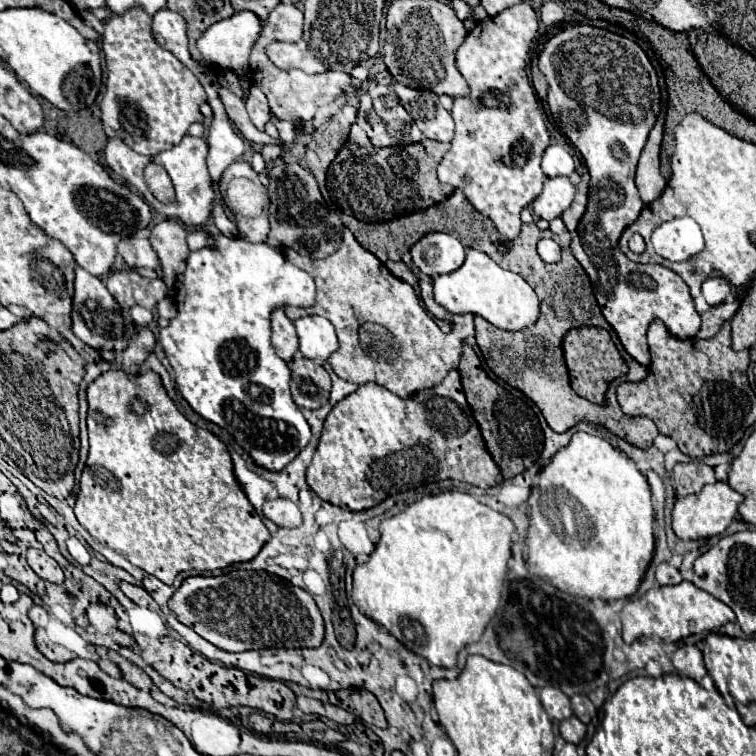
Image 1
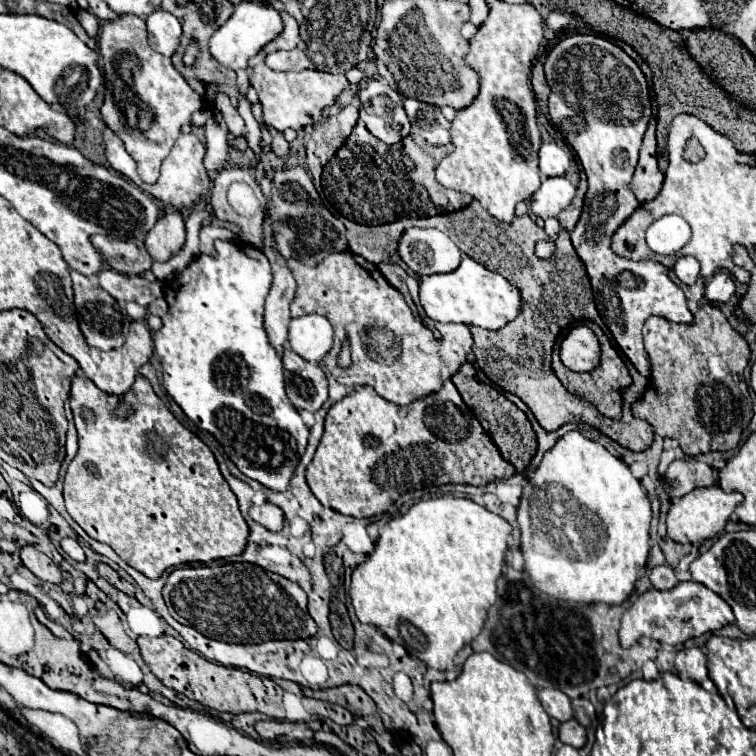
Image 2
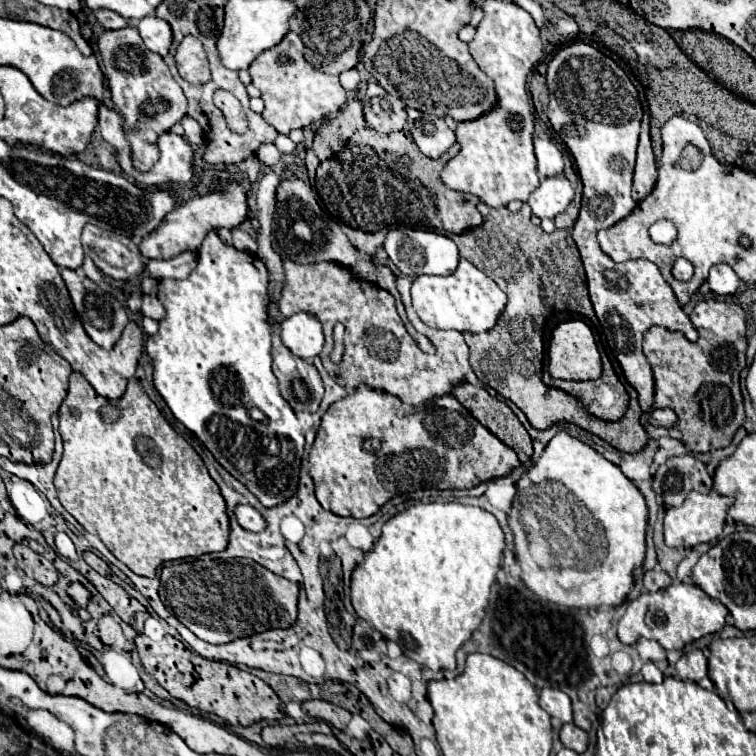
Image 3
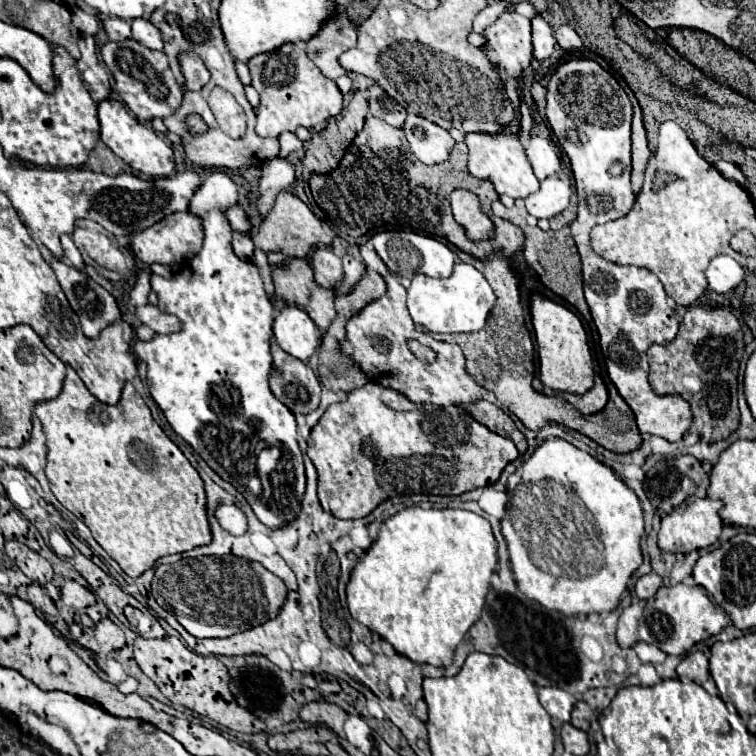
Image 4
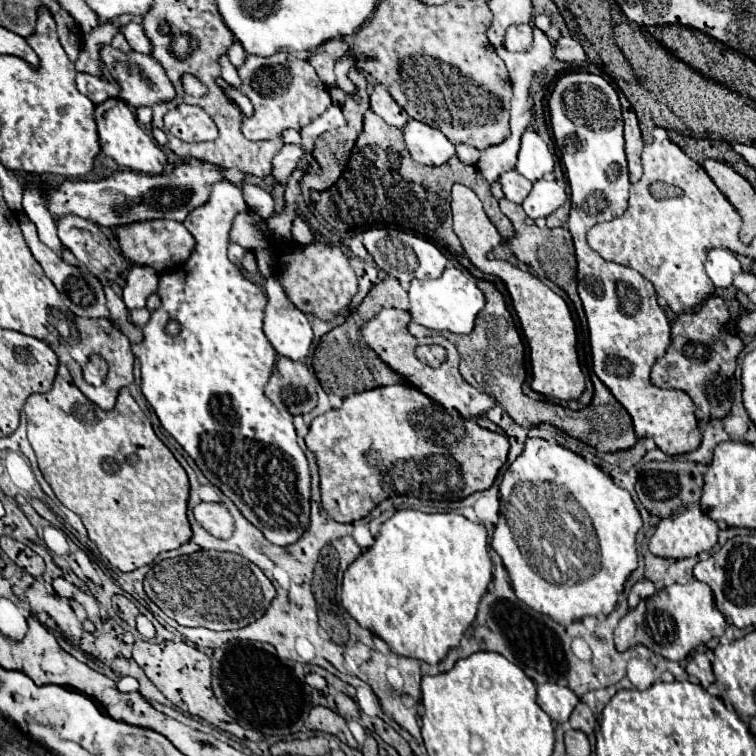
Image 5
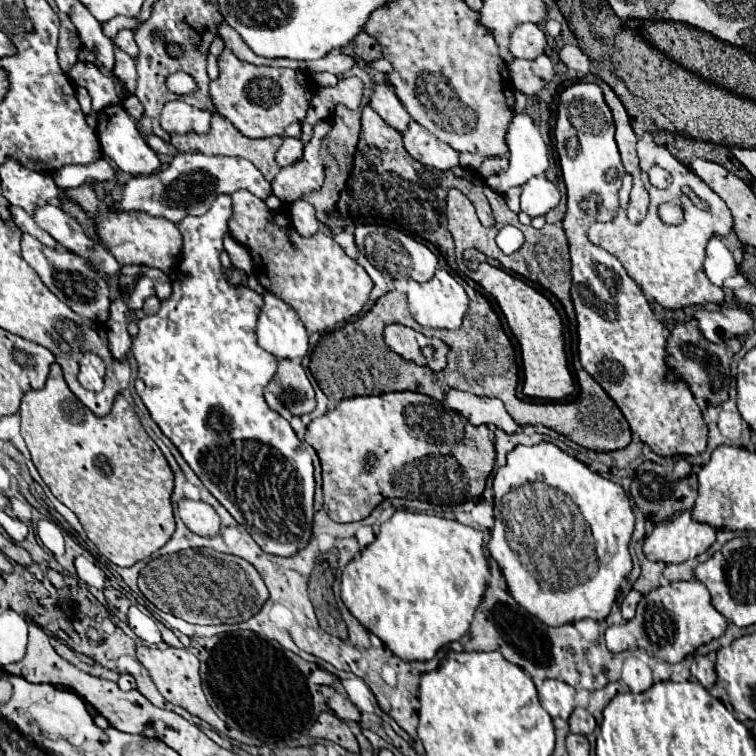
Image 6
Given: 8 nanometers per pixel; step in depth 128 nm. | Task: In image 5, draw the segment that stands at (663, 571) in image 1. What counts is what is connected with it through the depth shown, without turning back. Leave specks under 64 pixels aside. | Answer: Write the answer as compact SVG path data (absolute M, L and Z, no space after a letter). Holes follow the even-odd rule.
M638 580L634 586L632 586L632 592L630 592L630 596L628 596L628 606L630 608L634 608L640 600L644 600L644 598L648 598L648 596L652 596L652 594L656 594L656 586L654 586L654 582L650 582L650 580Z

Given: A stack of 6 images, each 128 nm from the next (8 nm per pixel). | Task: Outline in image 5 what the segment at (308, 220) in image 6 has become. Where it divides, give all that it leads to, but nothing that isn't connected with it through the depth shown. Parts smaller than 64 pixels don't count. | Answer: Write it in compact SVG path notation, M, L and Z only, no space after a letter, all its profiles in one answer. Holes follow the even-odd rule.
M296 216L294 224L292 224L292 236L302 246L310 244L314 240L314 234L312 234L312 230L310 230L310 226L308 226L308 222L306 222L304 216Z

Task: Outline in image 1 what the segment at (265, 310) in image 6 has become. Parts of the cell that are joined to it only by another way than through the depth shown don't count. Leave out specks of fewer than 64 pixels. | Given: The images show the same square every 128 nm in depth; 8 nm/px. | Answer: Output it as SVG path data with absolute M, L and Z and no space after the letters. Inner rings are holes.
M304 316L298 318L294 326L300 338L300 352L312 360L326 362L340 346L332 322L324 316Z

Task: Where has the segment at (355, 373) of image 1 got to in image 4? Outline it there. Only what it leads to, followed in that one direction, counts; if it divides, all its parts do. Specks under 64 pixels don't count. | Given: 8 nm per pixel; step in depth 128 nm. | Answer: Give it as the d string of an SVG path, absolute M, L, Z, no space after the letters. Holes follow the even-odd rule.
M362 244L360 254L362 254L366 266L374 268L386 280L388 292L386 292L386 296L382 296L374 302L368 302L358 314L354 314L352 318L346 320L346 338L340 342L340 350L346 356L350 356L352 362L360 364L362 372L372 382L404 394L410 402L432 402L438 406L450 406L450 404L464 404L464 402L480 400L482 390L474 382L474 378L466 372L465 356L460 346L450 344L450 342L438 342L430 334L416 330L416 326L410 318L410 312L406 308L406 288L386 268L386 264L380 260L380 256L376 254L374 248L368 248ZM270 254L270 258L272 258L272 266L274 266L276 296L286 304L296 304L298 308L304 308L310 314L310 318L316 322L316 326L320 328L320 332L324 336L328 326L332 324L332 320L336 320L336 308L334 308L332 290L320 288L320 284L316 284L312 264L308 260L300 258L284 260L284 256L274 256L274 254ZM399 328L402 334L400 334ZM408 338L416 338L420 344L430 346L436 352L435 362L428 363L418 360L408 350L408 344L406 344ZM442 362L444 362L444 366L442 366Z

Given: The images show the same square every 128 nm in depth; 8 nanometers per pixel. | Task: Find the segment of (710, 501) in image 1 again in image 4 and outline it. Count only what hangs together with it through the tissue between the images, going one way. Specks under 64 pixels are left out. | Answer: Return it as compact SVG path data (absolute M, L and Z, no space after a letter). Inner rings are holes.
M690 496L688 500L684 500L684 504L680 504L680 508L674 508L670 514L666 514L662 518L662 528L658 532L658 546L662 550L674 552L674 554L678 554L678 552L688 554L692 550L712 546L722 532L722 520L718 516L720 508L722 508L720 500Z

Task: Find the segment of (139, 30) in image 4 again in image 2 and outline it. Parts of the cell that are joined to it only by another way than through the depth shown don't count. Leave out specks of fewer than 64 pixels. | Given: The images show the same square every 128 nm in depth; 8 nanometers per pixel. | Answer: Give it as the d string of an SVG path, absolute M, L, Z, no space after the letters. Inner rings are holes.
M156 10L146 18L146 26L150 46L164 56L172 56L180 46L182 36L182 24L176 20L176 16L164 10Z

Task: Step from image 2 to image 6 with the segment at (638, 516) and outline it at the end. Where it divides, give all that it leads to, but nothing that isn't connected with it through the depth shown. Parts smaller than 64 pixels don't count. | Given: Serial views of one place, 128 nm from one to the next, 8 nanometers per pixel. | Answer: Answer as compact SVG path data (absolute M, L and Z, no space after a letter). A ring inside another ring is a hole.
M538 442L538 444L532 444L532 446L520 444L508 454L506 466L496 472L496 478L494 478L494 512L496 512L494 514L496 516L496 526L492 528L492 538L488 542L488 550L490 550L492 558L498 562L500 570L502 570L506 582L508 582L508 592L514 596L514 600L520 606L524 606L530 614L534 614L536 618L540 618L548 626L564 626L564 624L576 622L580 618L592 618L592 620L602 622L610 614L610 608L616 602L620 584L632 570L632 558L630 558L630 552L628 552L628 544L630 544L630 536L632 536L632 530L634 530L634 512L630 508L630 500L628 500L622 486L618 486L612 480L606 480L600 474L592 472L586 464L568 456L566 452L562 452L552 442Z

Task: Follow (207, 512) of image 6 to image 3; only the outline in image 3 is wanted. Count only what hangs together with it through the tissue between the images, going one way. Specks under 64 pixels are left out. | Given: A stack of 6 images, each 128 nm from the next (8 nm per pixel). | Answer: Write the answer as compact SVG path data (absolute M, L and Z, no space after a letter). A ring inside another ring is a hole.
M240 504L234 510L234 514L236 514L236 520L240 522L240 526L250 530L250 532L262 532L268 526L264 516L254 506L250 506L250 504Z

